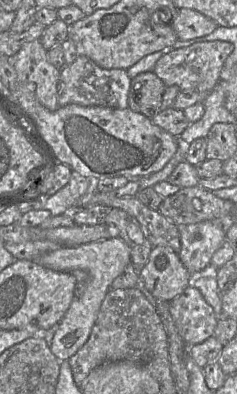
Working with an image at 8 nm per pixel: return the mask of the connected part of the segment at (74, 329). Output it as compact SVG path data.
M112 237L76 247L61 247L39 257L36 262L54 271L71 273L74 270L83 270L88 274L85 284L76 283L73 300L64 317L58 323L58 329L50 344L50 350L56 358L59 361L65 361L87 342L101 304L111 289L112 282L131 263L130 248L121 238Z

